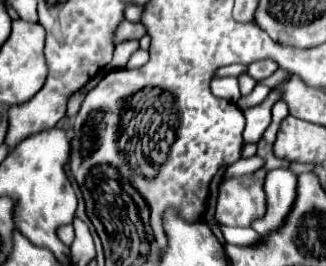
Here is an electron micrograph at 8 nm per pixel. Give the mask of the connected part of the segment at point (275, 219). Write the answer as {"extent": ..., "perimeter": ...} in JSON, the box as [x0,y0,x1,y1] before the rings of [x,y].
{"extent":[251,171,297,235],"perimeter":[[[269,171],[265,193],[269,209],[263,219],[253,221],[251,225],[261,235],[275,233],[275,229],[281,229],[281,225],[285,225],[285,217],[289,217],[289,209],[293,209],[293,201],[297,199],[297,173]]]}

